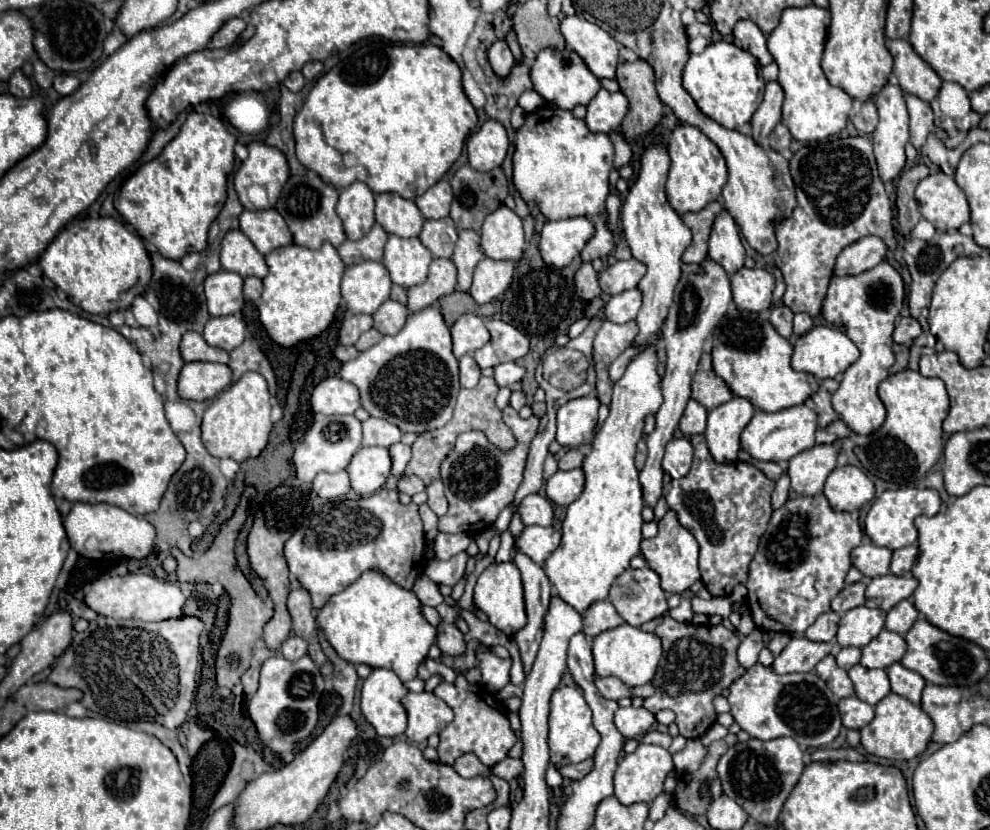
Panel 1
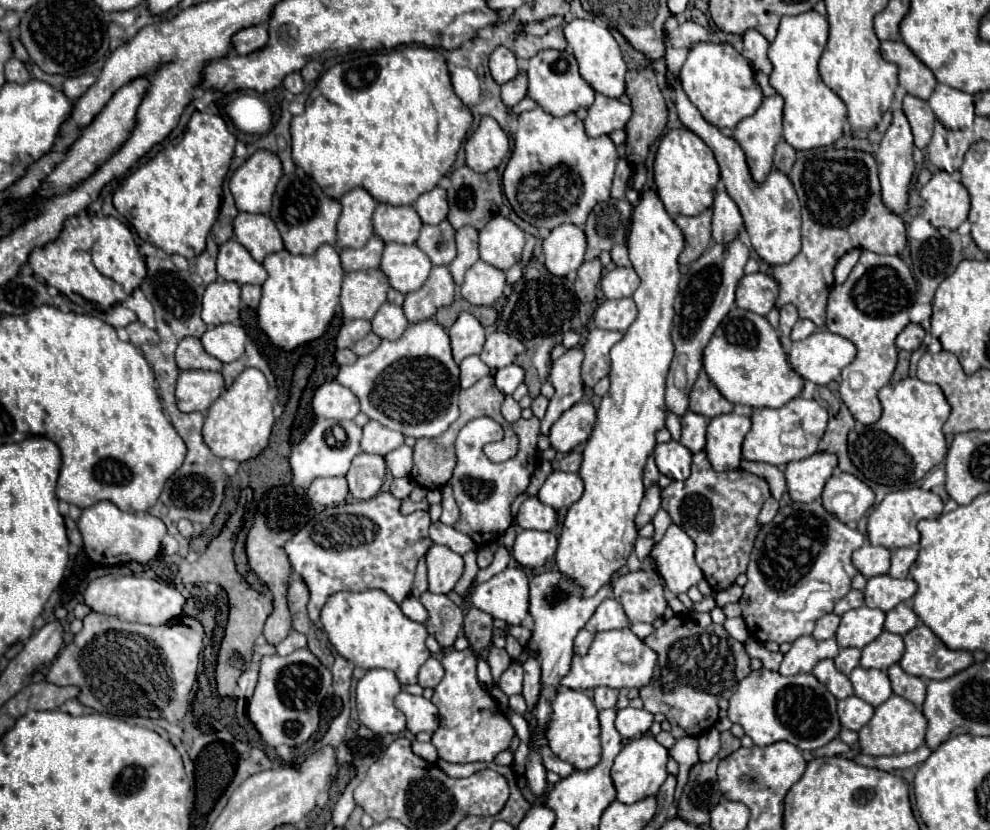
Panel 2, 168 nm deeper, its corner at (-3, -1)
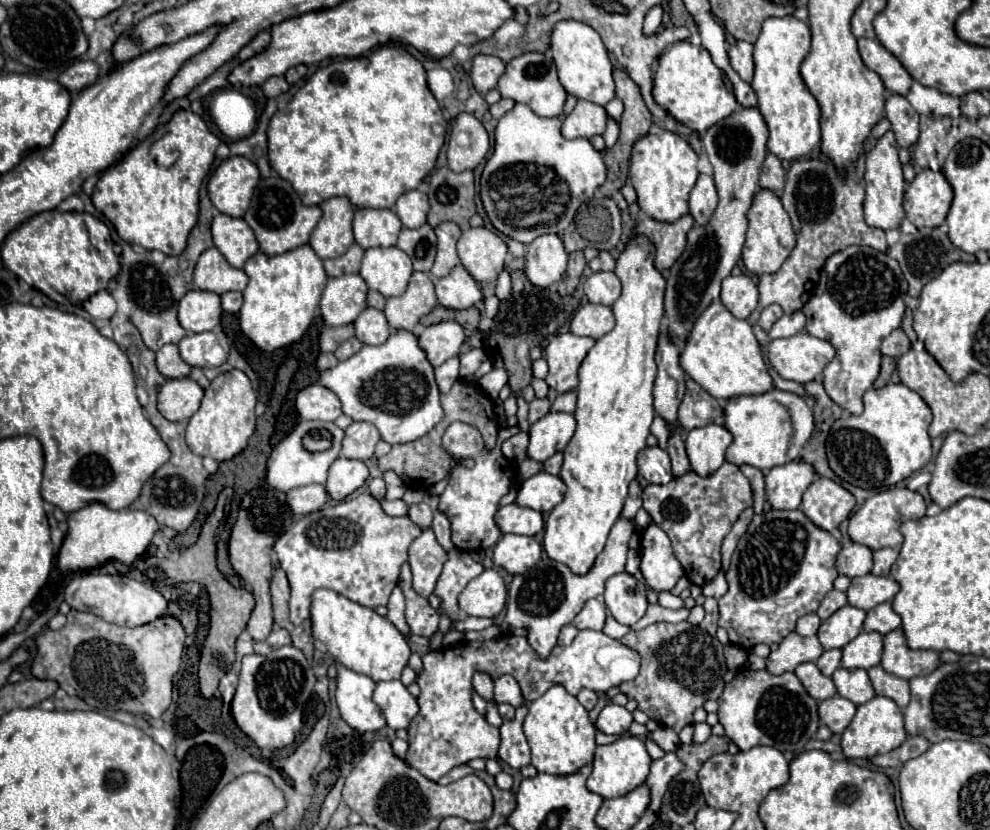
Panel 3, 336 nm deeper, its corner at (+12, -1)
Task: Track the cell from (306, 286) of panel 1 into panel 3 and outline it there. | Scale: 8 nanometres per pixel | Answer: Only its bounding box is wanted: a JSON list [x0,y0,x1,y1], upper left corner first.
[240,244,326,352]

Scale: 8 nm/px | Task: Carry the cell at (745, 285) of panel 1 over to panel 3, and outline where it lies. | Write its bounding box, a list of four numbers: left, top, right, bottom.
[720,274,758,318]

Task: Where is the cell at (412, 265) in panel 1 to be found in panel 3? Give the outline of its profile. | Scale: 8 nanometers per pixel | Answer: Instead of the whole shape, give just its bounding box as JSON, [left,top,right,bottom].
[360,248,412,298]

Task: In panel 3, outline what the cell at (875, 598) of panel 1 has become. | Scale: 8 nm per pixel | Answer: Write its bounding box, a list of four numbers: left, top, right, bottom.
[846,574,900,610]

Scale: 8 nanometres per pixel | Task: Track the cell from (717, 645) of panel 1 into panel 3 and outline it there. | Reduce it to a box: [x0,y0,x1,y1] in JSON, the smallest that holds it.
[620,598,726,732]

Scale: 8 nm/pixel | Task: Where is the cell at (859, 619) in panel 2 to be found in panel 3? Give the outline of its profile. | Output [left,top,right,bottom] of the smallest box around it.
[818,604,866,650]

